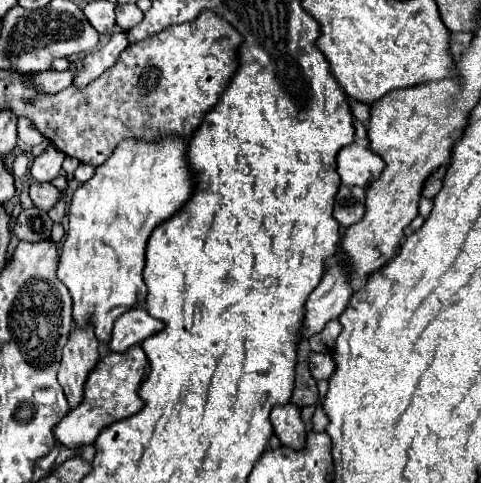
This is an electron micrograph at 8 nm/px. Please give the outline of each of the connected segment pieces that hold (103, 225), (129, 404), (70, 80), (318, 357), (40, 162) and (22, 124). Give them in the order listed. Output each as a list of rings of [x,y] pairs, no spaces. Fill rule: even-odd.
[[[176,136],[164,138],[160,142],[124,140],[114,150],[114,154],[96,168],[96,174],[72,196],[68,210],[68,236],[60,252],[58,278],[70,290],[76,328],[90,326],[100,342],[110,342],[112,326],[120,314],[142,306],[146,300],[146,284],[142,278],[146,266],[146,242],[152,230],[170,218],[180,208],[180,204],[190,198],[194,188],[192,172],[186,164],[186,146],[186,140]]]
[[[138,344],[126,352],[108,352],[88,376],[82,404],[70,410],[56,426],[56,440],[66,448],[80,448],[84,444],[92,444],[106,426],[134,416],[138,412],[138,388],[142,384],[142,372],[144,352]]]
[[[48,70],[48,72],[40,72],[40,74],[32,74],[32,80],[44,88],[44,92],[58,92],[64,90],[66,86],[74,84],[74,72],[66,70],[66,72],[56,72],[56,70]]]
[[[312,352],[308,364],[310,364],[310,372],[316,380],[330,380],[330,376],[336,372],[336,364],[330,354]]]
[[[48,146],[48,150],[40,156],[34,158],[32,166],[30,166],[30,174],[36,182],[50,182],[58,176],[62,162],[64,162],[64,154],[60,154],[60,150],[56,150],[56,146]]]
[[[26,118],[18,120],[18,138],[28,146],[36,146],[36,144],[40,144],[44,140],[44,136]]]

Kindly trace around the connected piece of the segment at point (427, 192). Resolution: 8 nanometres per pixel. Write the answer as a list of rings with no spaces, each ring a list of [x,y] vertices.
[[[440,166],[440,168],[436,168],[436,170],[426,178],[424,188],[422,188],[422,196],[424,196],[424,198],[430,198],[430,200],[432,200],[432,198],[440,192],[444,174],[446,174],[446,166]]]

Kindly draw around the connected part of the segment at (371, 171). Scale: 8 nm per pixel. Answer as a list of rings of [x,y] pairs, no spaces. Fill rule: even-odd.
[[[350,144],[338,152],[338,176],[344,186],[368,186],[380,176],[384,162],[366,146]]]

